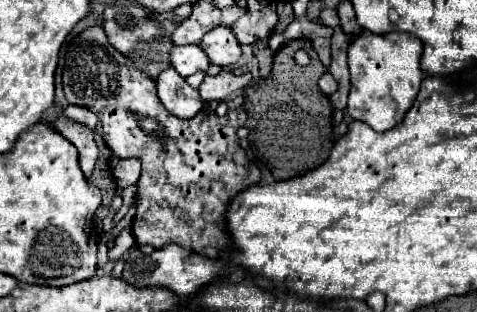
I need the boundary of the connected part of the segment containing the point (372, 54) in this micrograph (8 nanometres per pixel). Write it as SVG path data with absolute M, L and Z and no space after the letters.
M362 29L362 33L354 37L348 47L348 67L352 83L346 107L348 117L368 123L374 131L388 131L398 125L400 117L404 117L412 107L424 79L424 73L420 69L422 51L422 41L410 33L368 33L366 29Z

